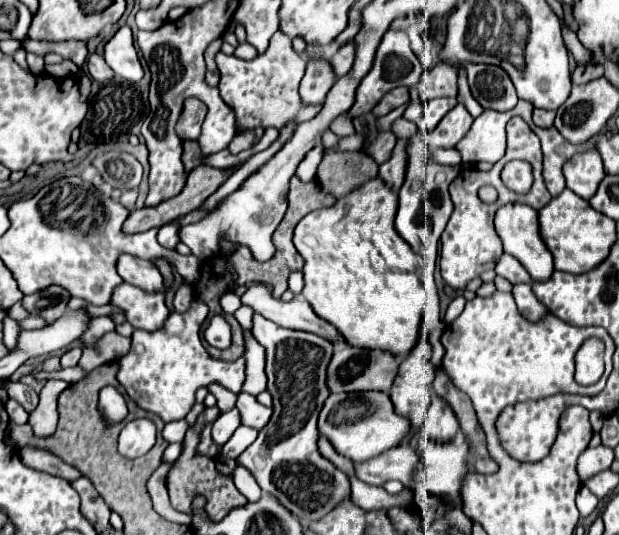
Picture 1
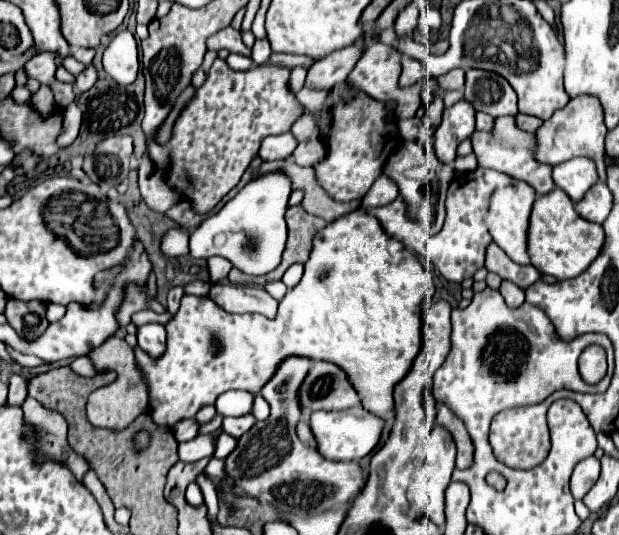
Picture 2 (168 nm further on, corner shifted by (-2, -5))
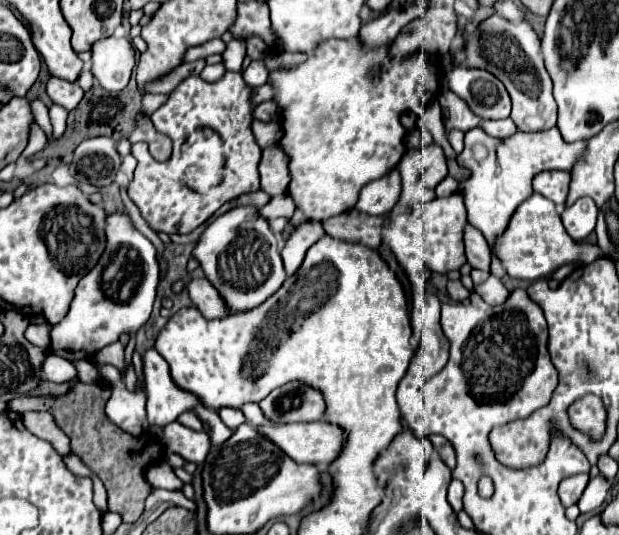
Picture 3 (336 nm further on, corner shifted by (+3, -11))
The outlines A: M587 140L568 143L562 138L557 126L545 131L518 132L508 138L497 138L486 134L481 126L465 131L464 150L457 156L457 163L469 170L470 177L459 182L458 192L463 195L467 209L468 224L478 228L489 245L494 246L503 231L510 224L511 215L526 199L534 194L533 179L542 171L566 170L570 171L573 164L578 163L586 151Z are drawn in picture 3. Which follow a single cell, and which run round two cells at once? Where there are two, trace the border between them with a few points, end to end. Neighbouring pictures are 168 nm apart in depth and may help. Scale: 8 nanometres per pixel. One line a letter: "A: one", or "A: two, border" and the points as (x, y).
A: one

